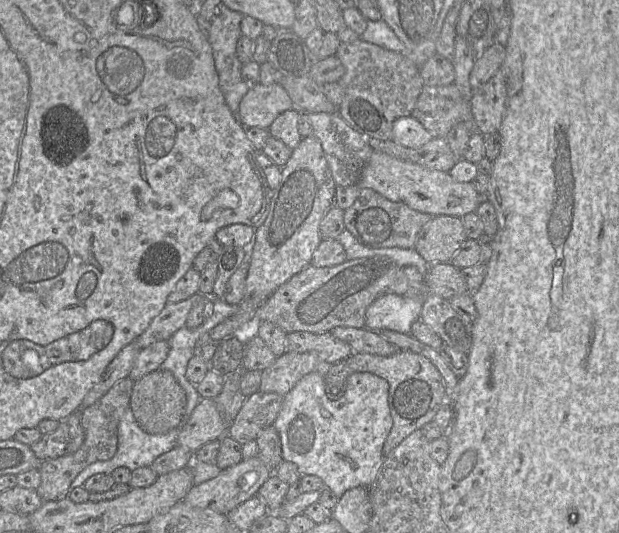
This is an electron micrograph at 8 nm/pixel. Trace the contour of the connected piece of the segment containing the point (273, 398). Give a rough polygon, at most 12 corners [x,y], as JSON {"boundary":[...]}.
{"boundary":[[255,392],[227,435],[241,445],[274,424],[283,396]]}

